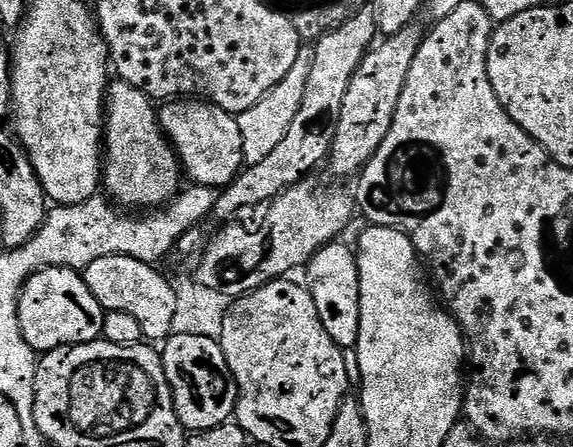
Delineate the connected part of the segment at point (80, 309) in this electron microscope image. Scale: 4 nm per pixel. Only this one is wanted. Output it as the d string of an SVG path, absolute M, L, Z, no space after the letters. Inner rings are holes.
M53 266L33 274L24 284L22 295L18 301L20 332L24 332L24 340L28 340L31 348L39 352L59 350L62 346L79 346L85 342L99 341L102 338L106 316L107 311L102 309L96 296L92 296L92 292L88 292L85 277L77 270L69 270L67 266Z

